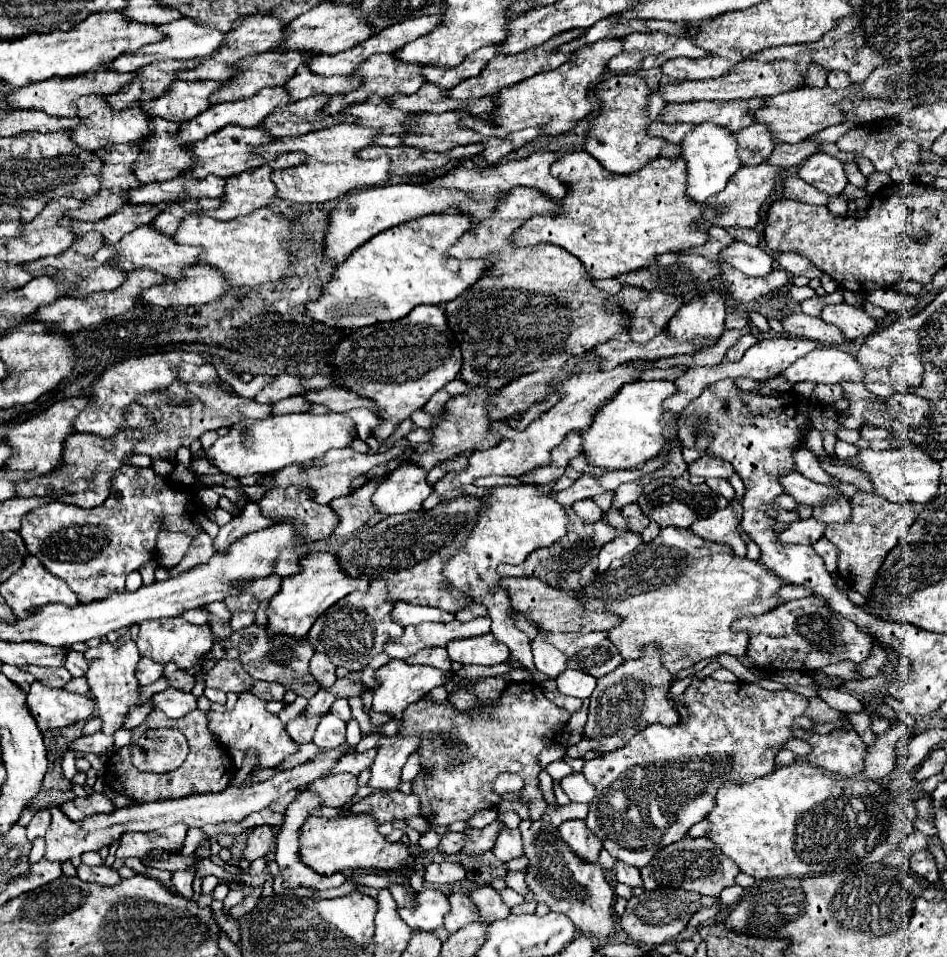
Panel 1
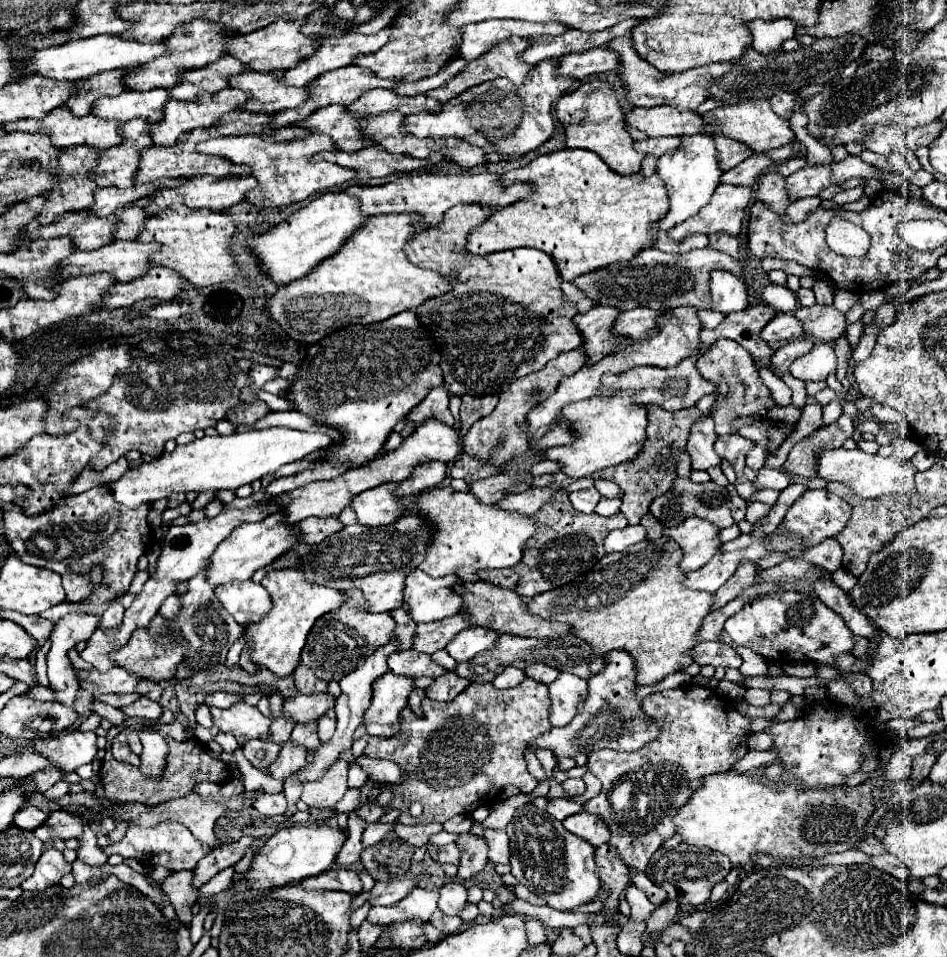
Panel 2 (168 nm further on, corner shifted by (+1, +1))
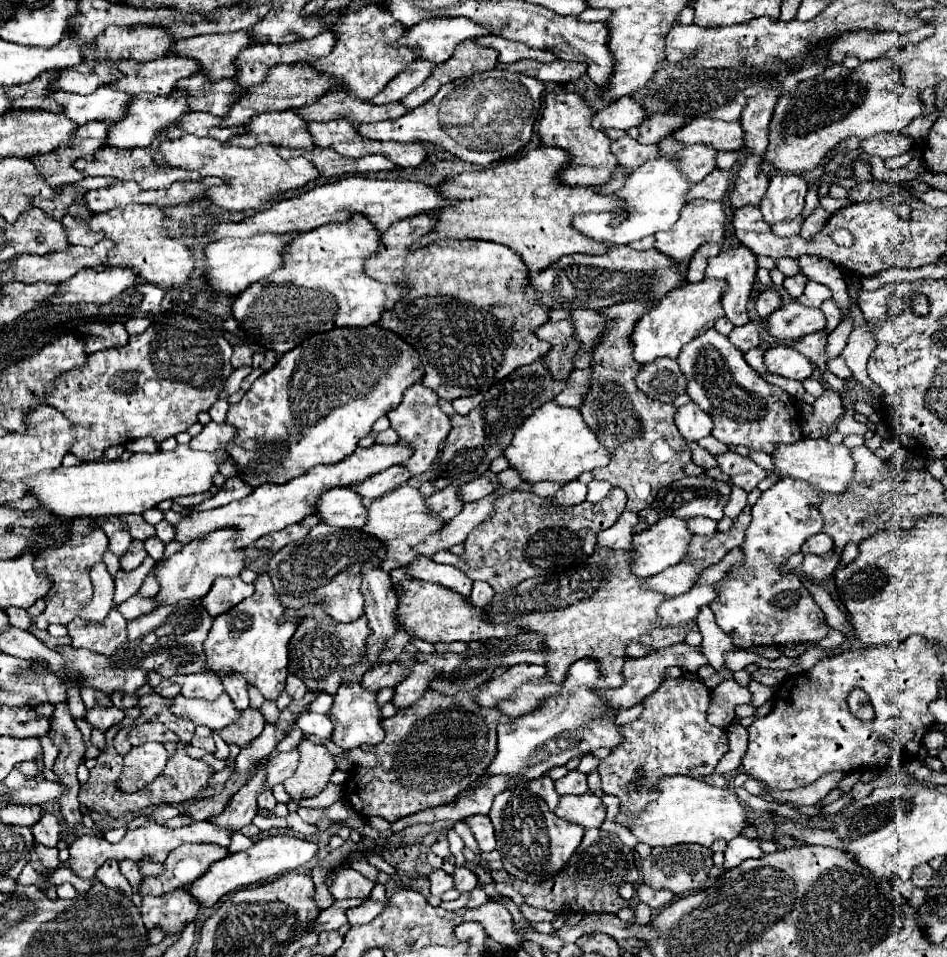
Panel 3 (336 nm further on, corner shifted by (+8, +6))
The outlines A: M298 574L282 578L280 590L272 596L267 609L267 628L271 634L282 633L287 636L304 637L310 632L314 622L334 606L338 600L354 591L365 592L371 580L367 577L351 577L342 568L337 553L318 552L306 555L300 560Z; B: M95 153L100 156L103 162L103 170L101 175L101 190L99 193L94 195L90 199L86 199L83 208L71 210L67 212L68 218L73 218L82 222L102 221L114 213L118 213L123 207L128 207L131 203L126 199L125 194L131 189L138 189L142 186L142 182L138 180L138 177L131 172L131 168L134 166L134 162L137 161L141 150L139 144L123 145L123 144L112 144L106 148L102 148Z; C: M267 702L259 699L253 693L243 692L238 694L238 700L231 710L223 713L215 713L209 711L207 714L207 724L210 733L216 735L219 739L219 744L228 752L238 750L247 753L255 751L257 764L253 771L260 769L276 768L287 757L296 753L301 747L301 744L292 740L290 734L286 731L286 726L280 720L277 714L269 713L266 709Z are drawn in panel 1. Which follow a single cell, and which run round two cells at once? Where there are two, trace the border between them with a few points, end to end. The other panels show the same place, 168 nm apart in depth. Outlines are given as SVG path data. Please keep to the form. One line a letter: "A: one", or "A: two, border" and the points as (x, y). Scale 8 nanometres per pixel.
A: one
B: one
C: one

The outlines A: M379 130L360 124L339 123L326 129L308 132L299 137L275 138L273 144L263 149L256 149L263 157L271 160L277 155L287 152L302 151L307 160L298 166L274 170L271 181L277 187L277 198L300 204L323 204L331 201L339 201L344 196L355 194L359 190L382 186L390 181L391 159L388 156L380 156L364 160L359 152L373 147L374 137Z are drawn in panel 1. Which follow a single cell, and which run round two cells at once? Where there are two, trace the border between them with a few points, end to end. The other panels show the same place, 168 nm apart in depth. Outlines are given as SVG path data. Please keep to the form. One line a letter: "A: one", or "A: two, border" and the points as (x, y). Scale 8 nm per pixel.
A: one

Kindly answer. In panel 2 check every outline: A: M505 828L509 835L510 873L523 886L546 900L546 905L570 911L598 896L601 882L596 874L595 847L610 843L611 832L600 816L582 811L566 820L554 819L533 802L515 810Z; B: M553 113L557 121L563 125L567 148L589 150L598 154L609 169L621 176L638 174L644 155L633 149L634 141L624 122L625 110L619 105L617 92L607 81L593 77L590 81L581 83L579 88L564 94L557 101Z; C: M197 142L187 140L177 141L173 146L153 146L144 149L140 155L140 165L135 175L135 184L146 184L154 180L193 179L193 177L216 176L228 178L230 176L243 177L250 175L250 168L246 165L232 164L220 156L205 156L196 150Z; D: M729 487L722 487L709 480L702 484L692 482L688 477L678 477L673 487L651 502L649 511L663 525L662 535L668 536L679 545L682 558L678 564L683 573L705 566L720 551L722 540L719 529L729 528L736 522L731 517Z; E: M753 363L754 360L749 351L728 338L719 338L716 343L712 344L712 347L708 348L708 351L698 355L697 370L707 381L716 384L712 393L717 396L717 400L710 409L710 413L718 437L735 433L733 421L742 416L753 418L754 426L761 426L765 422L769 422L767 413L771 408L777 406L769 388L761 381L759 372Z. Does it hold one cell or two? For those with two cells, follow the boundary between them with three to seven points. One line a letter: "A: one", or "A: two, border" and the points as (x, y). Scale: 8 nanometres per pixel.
A: two, border (562, 821), (561, 823), (569, 831), (585, 839), (594, 847)
B: one
C: one
D: two, border (664, 527), (676, 525), (683, 519), (695, 515), (706, 519), (719, 528)
E: one

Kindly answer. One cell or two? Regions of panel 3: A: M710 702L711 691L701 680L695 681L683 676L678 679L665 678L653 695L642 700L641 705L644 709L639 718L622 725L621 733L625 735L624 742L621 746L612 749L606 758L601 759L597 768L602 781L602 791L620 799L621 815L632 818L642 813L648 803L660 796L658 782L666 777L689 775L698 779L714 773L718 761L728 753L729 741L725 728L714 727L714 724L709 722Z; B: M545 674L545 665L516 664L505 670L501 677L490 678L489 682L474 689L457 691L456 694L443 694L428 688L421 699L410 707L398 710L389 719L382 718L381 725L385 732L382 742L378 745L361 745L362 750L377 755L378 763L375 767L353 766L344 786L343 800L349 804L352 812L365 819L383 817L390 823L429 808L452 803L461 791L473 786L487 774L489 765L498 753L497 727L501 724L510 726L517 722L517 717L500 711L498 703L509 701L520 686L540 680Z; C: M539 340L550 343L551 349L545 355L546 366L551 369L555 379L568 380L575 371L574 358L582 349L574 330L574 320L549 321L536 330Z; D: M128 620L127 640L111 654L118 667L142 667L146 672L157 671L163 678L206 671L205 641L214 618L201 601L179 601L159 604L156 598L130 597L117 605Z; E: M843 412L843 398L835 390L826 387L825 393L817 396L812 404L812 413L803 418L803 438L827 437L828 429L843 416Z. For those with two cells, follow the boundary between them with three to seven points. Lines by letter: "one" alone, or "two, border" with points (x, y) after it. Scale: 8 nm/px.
A: one
B: two, border (487, 682), (476, 700), (482, 706), (497, 706)
C: one
D: two, border (159, 605), (149, 612), (128, 621)
E: one

